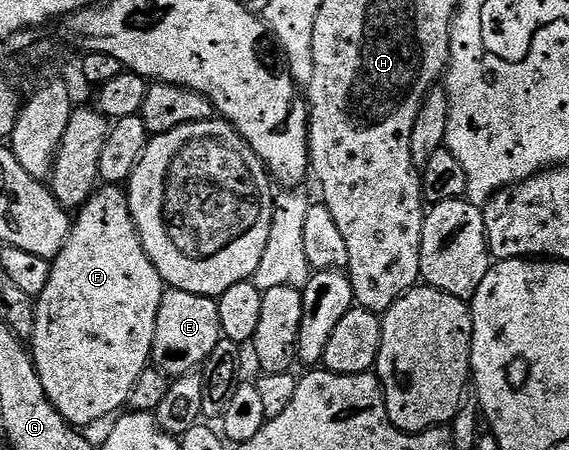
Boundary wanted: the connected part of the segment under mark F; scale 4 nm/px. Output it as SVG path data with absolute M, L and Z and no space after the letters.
M105 184L94 192L85 202L85 205L76 211L72 219L69 238L65 242L57 257L52 259L49 268L49 279L43 288L43 292L36 295L37 311L33 314L33 342L31 341L31 353L33 362L37 366L37 375L45 389L45 395L51 400L51 404L61 413L61 417L74 428L86 428L92 422L105 418L108 414L116 415L118 411L129 401L131 388L135 388L135 380L150 365L153 357L153 341L155 340L155 328L157 327L157 313L161 307L161 296L165 293L167 286L161 274L153 266L152 260L141 246L141 238L137 235L137 226L129 211L128 193L120 185Z

